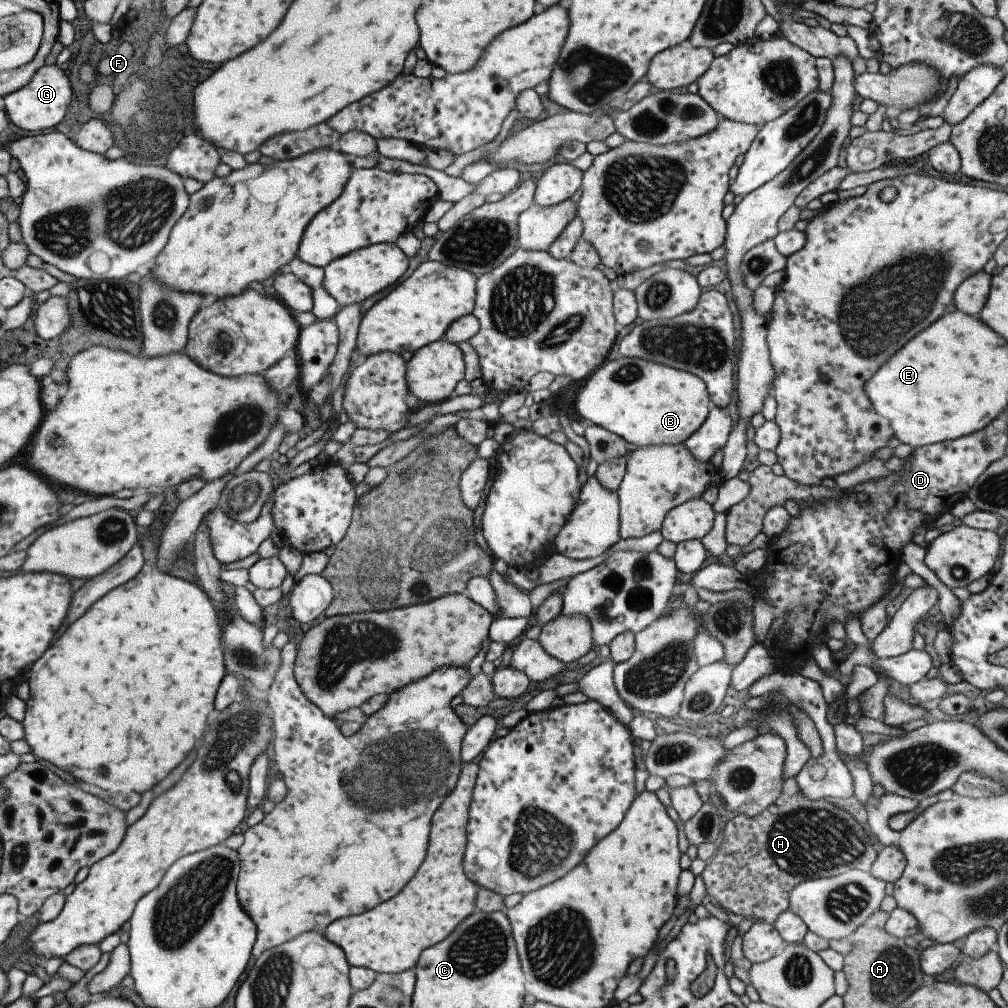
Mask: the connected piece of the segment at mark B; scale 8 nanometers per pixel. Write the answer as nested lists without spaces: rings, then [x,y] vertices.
[[[635,357],[603,361],[575,398],[581,418],[636,447],[683,443],[703,424],[710,407],[705,383],[698,376]]]

